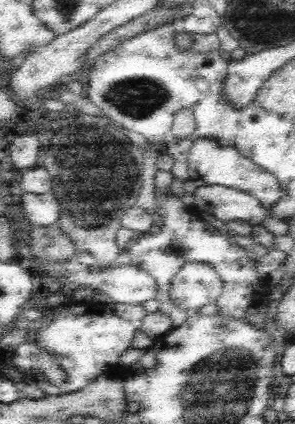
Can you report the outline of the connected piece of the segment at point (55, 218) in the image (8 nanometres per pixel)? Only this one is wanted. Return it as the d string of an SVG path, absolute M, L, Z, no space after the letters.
M52 191L42 195L23 192L20 201L22 211L32 225L58 225L62 208Z

